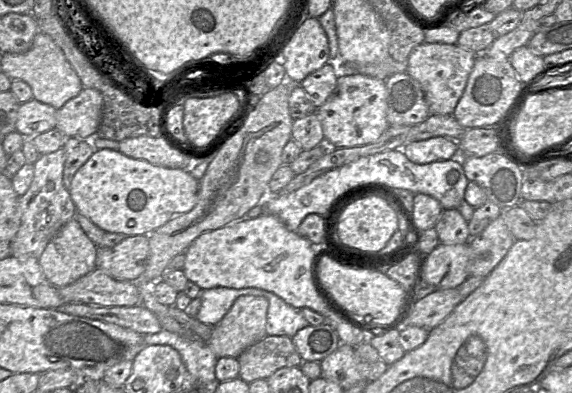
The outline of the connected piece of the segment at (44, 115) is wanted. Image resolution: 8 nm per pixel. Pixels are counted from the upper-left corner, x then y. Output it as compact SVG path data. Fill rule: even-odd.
M35 99L20 103L16 131L30 138L53 129L56 126L56 111L56 108Z

